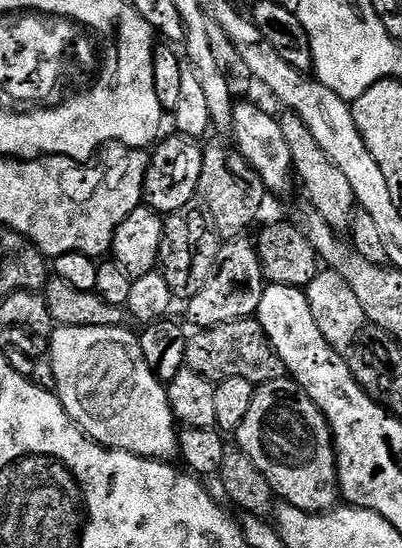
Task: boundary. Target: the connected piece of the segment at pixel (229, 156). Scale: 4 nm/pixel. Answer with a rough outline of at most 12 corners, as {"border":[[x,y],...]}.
{"border":[[236,146],[203,150],[197,193],[222,240],[240,239],[267,192]]}

